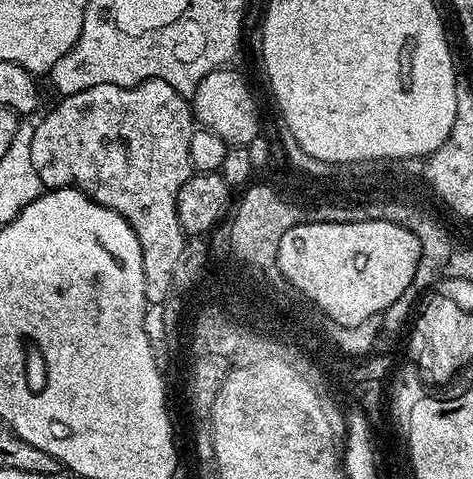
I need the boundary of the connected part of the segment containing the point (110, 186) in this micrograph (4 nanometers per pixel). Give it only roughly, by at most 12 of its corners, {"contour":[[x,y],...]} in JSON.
{"contour":[[94,85],[33,126],[45,188],[128,222],[145,300],[173,294],[189,100]]}

